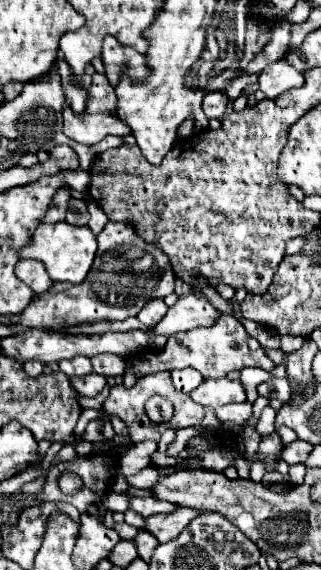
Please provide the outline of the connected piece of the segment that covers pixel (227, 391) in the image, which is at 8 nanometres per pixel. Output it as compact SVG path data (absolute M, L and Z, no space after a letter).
M232 378L204 380L194 392L190 392L190 398L202 406L218 408L232 402L246 402L246 388L240 380Z

